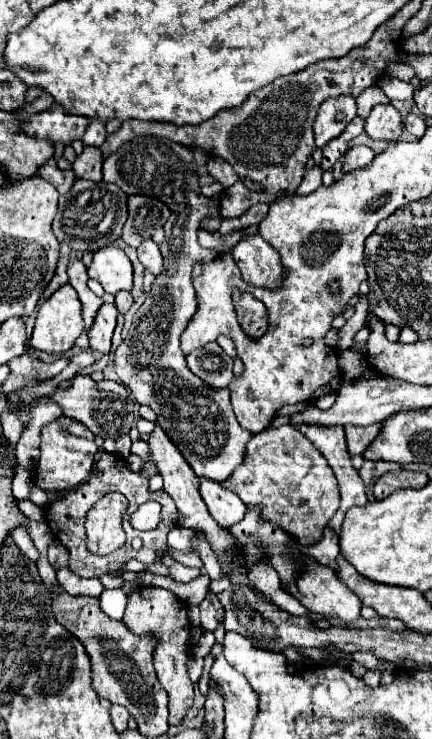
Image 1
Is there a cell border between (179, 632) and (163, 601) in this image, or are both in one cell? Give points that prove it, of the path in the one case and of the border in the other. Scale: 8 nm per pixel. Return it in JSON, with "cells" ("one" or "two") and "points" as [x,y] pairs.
{"cells":"one","points":[[170,617]]}

